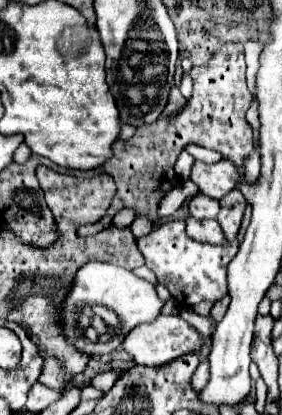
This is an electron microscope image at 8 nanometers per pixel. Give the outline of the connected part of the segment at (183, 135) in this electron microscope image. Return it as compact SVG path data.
M231 42L219 46L207 64L195 68L189 72L193 78L193 94L185 108L171 120L159 118L153 124L139 126L131 139L115 142L113 157L105 162L103 170L99 170L113 176L117 184L117 194L111 204L113 212L121 208L135 208L137 218L145 216L153 226L157 226L161 222L157 214L161 198L179 184L175 162L185 146L197 144L219 150L223 152L225 160L231 160L239 168L243 168L243 158L255 148L253 130L245 120L245 112L253 102L253 94L249 92L245 80L243 44Z

